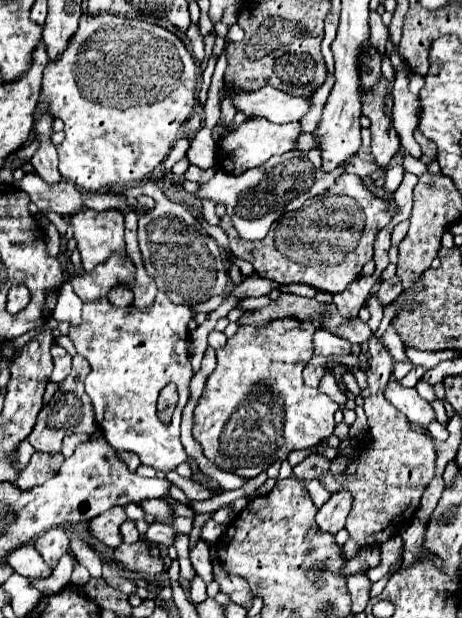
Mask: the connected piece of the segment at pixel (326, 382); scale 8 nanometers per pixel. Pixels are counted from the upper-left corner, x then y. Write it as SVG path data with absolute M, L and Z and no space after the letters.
M326 371L326 375L322 377L318 389L320 389L322 393L326 393L326 395L328 395L332 401L336 401L338 405L344 405L344 403L346 403L346 395L340 393L340 389L338 389L338 385L336 385L336 381L334 381L334 373L332 373L332 371Z

